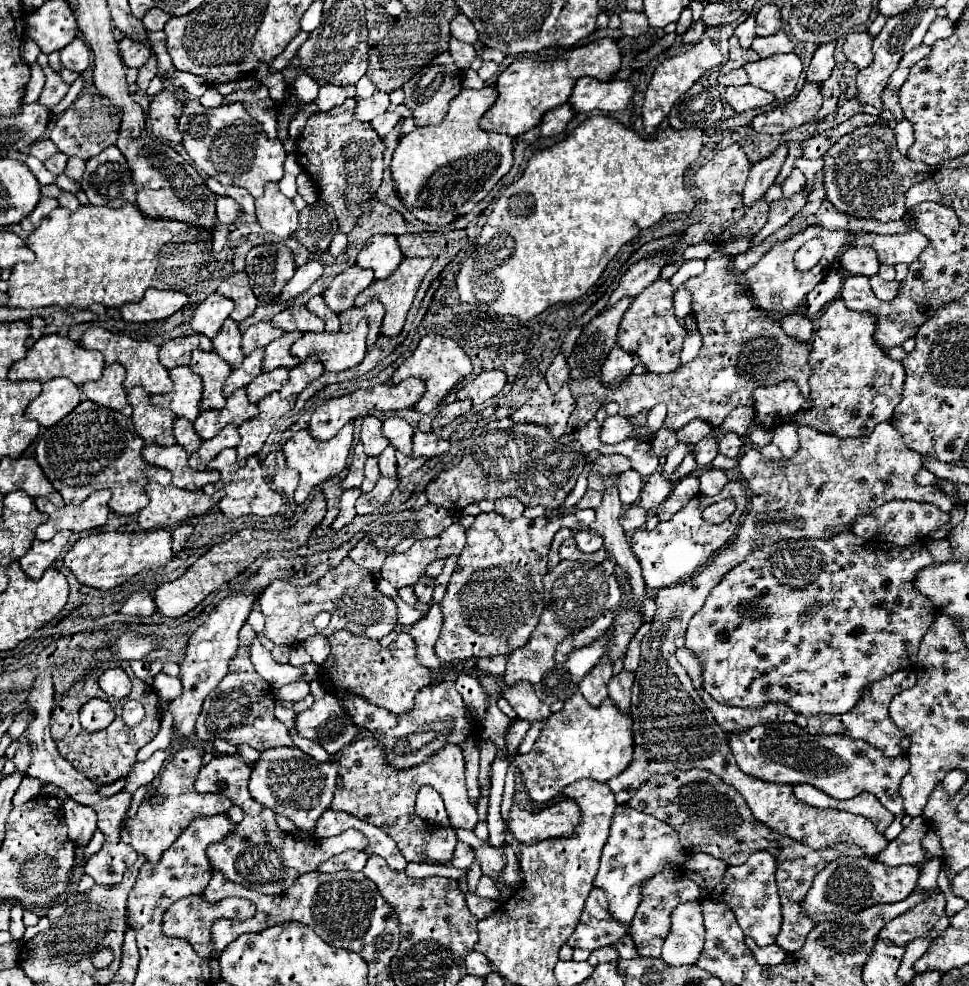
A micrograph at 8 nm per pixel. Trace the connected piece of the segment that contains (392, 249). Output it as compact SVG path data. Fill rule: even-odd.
M372 236L372 240L368 240L368 244L360 250L356 264L360 268L372 268L376 278L388 278L388 274L398 268L402 258L404 256L394 236Z

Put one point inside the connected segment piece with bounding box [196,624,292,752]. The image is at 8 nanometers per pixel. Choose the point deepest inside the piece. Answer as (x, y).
(241, 711)

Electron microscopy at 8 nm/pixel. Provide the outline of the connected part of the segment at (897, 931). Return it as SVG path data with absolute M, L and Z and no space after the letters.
M932 892L926 900L922 900L916 908L910 908L908 912L896 916L896 920L890 920L880 930L880 938L890 940L892 944L904 946L916 936L924 936L932 930L932 926L938 922L940 916L944 916L944 894Z

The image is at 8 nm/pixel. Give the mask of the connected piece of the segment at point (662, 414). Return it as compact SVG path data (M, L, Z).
M658 404L654 406L648 416L646 416L646 428L648 428L648 440L652 440L656 436L656 432L662 428L662 422L666 418L666 408L664 404Z

